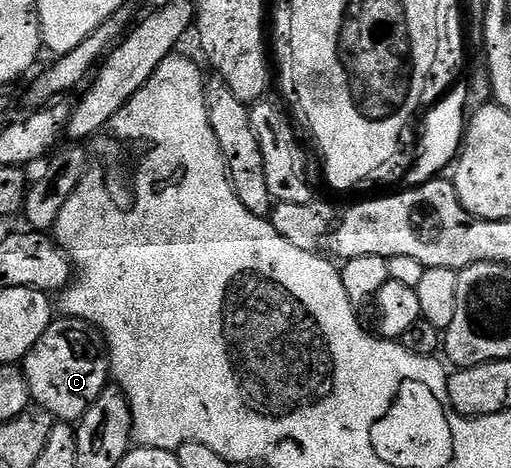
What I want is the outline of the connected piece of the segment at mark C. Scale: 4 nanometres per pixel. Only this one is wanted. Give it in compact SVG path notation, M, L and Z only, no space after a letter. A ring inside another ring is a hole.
M76 317L53 320L42 339L22 362L30 395L39 408L45 409L60 423L76 423L110 385L108 346L100 330Z

